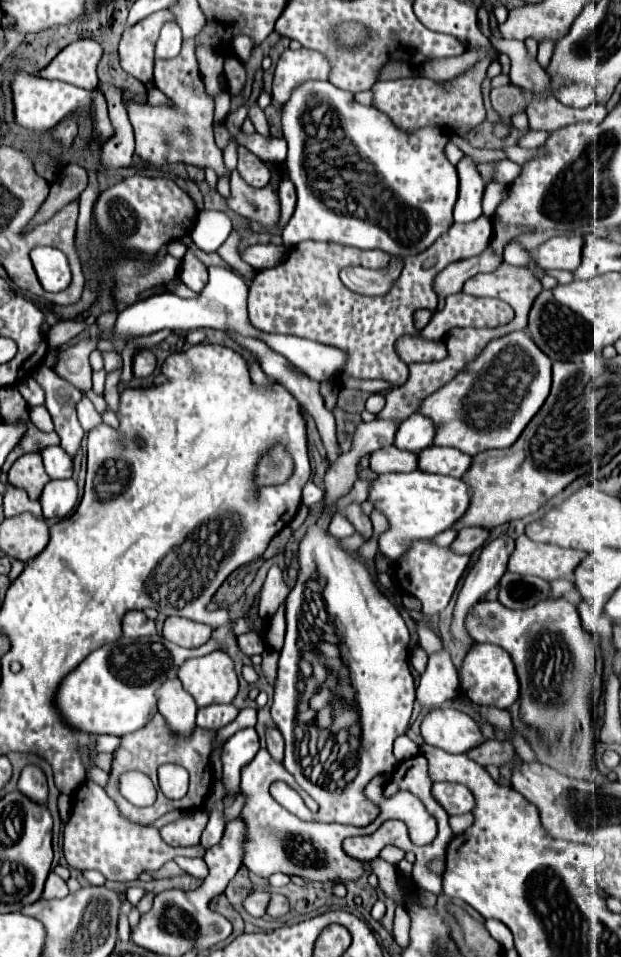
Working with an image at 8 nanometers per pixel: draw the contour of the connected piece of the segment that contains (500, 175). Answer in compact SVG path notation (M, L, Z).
M508 159L495 161L493 163L493 179L491 181L497 181L501 185L509 185L517 178L520 172L521 166Z

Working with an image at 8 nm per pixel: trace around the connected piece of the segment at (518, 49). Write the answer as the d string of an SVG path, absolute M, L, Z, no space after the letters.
M491 39L497 51L503 51L511 59L511 83L519 87L527 87L533 91L541 91L549 87L549 77L545 69L537 63L535 57L527 53L523 41L509 41L509 39Z

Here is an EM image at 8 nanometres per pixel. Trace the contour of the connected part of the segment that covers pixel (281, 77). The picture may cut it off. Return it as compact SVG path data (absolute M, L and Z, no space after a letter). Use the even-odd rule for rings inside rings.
M287 49L279 63L277 63L277 75L273 81L273 101L279 105L285 105L289 95L305 81L315 79L327 79L329 77L329 61L325 55L312 49L299 49L291 51Z

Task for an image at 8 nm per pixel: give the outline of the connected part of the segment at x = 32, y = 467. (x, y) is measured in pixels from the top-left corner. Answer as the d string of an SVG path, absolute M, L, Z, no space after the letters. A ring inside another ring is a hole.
M41 453L21 455L21 459L17 459L9 469L9 483L25 489L31 499L39 499L43 487L49 481L51 479L45 473L45 467L41 463Z

